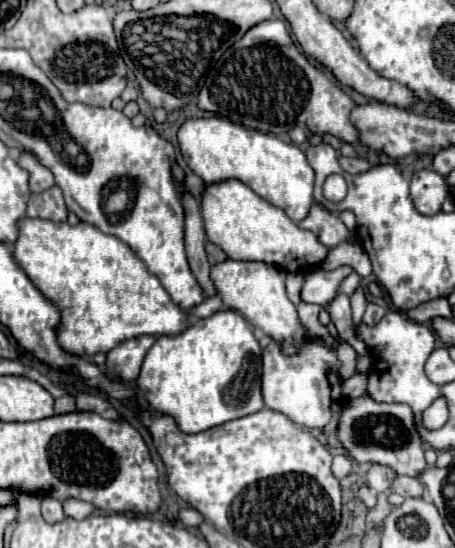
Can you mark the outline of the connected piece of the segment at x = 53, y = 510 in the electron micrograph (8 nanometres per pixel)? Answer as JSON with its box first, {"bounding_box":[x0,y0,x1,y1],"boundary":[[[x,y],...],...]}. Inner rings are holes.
{"bounding_box":[43,497,65,524],"boundary":[[[47,497],[43,501],[43,517],[45,517],[44,521],[49,521],[50,524],[56,524],[57,521],[65,521],[65,513],[61,509],[61,501],[53,499],[53,497]]]}

